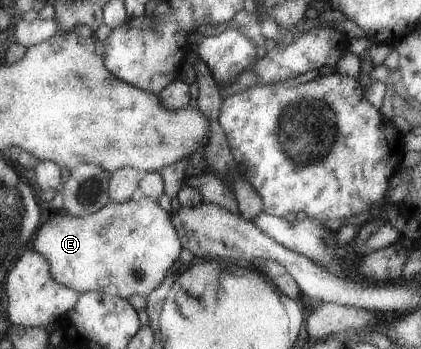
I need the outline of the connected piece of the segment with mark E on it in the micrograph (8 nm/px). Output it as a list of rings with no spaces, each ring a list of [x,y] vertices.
[[[137,196],[122,203],[110,200],[101,210],[84,217],[76,217],[63,210],[57,212],[37,230],[30,247],[49,259],[54,279],[63,286],[76,290],[80,295],[99,291],[128,299],[134,294],[148,297],[168,277],[184,245],[172,223],[171,212],[161,208],[157,199]]]

